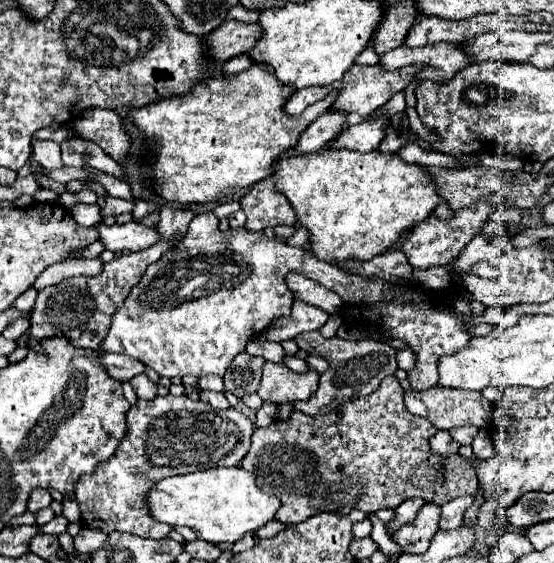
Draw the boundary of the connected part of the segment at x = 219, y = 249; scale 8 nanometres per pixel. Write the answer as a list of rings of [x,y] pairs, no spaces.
[[[215,212],[197,214],[185,238],[165,252],[157,262],[153,262],[141,276],[139,284],[135,284],[125,298],[125,304],[117,308],[111,320],[111,328],[105,340],[97,346],[97,352],[117,352],[127,354],[141,360],[145,366],[151,366],[159,376],[175,378],[175,376],[207,376],[217,374],[223,376],[233,358],[245,350],[247,338],[261,334],[267,326],[271,326],[277,318],[289,316],[293,294],[285,288],[285,276],[289,272],[301,272],[319,284],[329,284],[329,290],[341,296],[343,302],[349,304],[371,304],[371,302],[423,302],[427,298],[419,288],[399,288],[387,280],[377,276],[363,278],[359,274],[351,274],[335,264],[327,264],[309,256],[303,248],[293,248],[285,244],[279,236],[265,236],[263,232],[249,232],[245,228],[229,228],[227,232],[219,230],[219,218]]]

